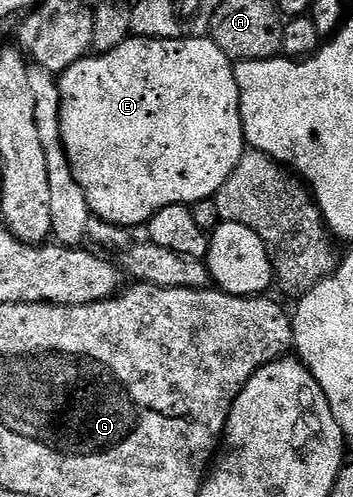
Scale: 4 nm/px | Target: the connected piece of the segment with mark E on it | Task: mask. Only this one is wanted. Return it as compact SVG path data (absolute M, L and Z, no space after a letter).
M131 37L123 41L116 49L91 53L85 59L73 63L67 71L61 72L58 79L60 89L60 129L62 140L68 153L68 161L72 165L72 173L84 189L84 197L88 201L91 212L97 218L108 221L117 227L135 229L141 225L149 224L150 218L160 209L168 205L185 203L193 205L205 199L213 199L214 194L232 177L232 169L240 165L240 157L248 150L246 134L242 128L240 117L240 93L234 76L235 64L217 47L213 39L144 39Z

